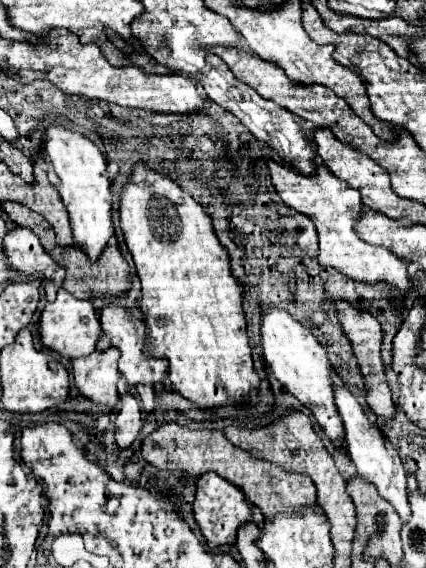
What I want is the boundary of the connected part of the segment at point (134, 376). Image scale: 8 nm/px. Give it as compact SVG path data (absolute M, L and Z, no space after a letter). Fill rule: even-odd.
M106 304L100 310L100 338L96 342L96 350L108 350L108 348L118 348L120 350L120 374L126 378L126 382L130 386L138 386L138 384L166 384L166 372L168 372L168 364L166 360L156 360L156 358L148 358L144 354L144 344L146 344L146 326L144 322L132 312L132 310L124 310L118 308L116 304Z

